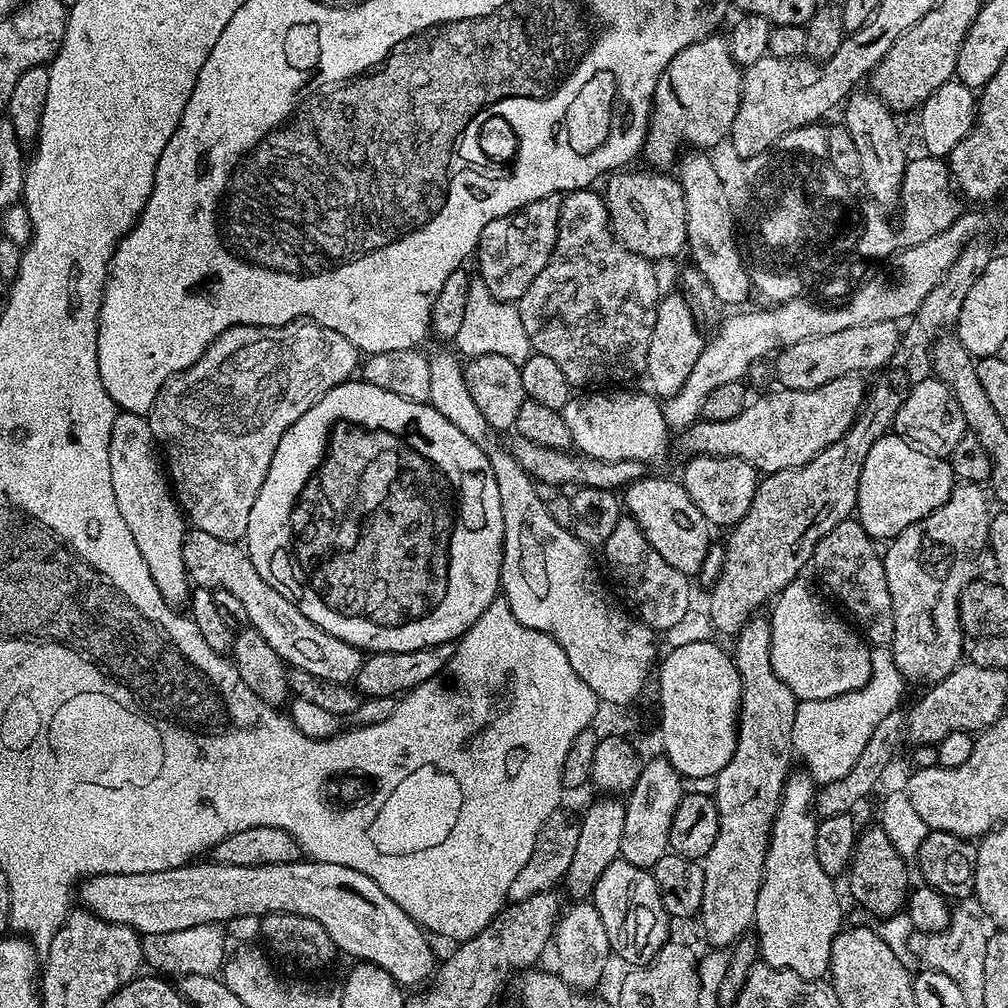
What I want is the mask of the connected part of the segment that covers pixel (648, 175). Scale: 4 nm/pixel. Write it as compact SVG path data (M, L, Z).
M616 170L607 177L608 185L602 188L604 205L608 211L608 225L612 233L626 246L634 250L634 254L642 254L653 262L668 260L685 251L688 243L686 234L686 202L682 194L679 179L672 174L661 174L656 170L643 170L644 172L628 172L632 170Z

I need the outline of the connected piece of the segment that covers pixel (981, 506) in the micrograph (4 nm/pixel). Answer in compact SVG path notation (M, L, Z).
M957 483L950 498L946 498L938 510L914 522L914 526L906 526L902 534L893 536L887 545L888 552L886 548L883 553L886 586L890 588L890 602L894 606L894 638L890 647L893 660L905 681L917 680L923 686L931 686L946 678L962 663L966 652L966 633L960 624L960 595L971 580L977 579L980 556L988 548L988 500L990 504L989 493L981 485Z

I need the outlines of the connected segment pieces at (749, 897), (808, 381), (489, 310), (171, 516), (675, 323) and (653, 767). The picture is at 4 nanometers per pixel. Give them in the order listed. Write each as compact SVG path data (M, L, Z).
M753 616L734 637L734 672L740 675L736 749L730 762L714 777L714 799L720 815L718 838L714 838L714 846L702 861L706 887L702 890L698 921L704 927L705 938L716 948L735 945L747 933L744 931L753 927L772 823L780 810L780 795L790 775L788 767L794 763L791 730L798 701L790 686L774 674L770 660L772 625L762 617Z
M870 322L862 326L850 326L850 330L806 338L802 342L781 348L774 356L777 385L790 390L814 390L834 378L865 374L864 372L879 373L900 345L902 332L896 328L899 327L893 322Z
M479 278L468 281L466 315L462 318L454 344L460 347L459 355L464 358L498 354L498 358L510 358L510 362L521 365L528 356L533 355L532 343L530 338L526 338L526 330L522 326L519 307L515 303L507 304L494 298L494 294L486 290L486 282Z
M120 412L110 430L108 453L110 482L114 482L118 511L134 537L138 554L146 558L150 578L154 578L154 584L158 586L158 592L167 604L187 605L190 600L190 581L186 562L182 558L186 517L170 487L165 465L158 455L158 445L152 438L147 419L133 412Z
M665 295L656 305L656 317L650 334L646 380L652 383L651 391L660 398L678 394L686 378L690 378L690 370L694 370L694 362L698 362L698 354L705 343L705 337L700 337L696 329L696 316L691 306L680 296Z
M666 758L652 760L643 765L638 780L627 793L624 809L626 826L622 826L622 846L620 859L639 868L651 869L658 858L669 855L670 826L674 822L674 810L686 791L685 781L678 770Z

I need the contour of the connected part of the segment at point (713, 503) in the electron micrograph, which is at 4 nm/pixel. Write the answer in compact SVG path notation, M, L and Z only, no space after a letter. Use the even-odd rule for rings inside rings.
M692 456L689 461L684 468L682 483L686 494L690 494L690 502L702 510L709 525L735 526L750 510L750 502L754 502L758 483L756 469L737 456Z

